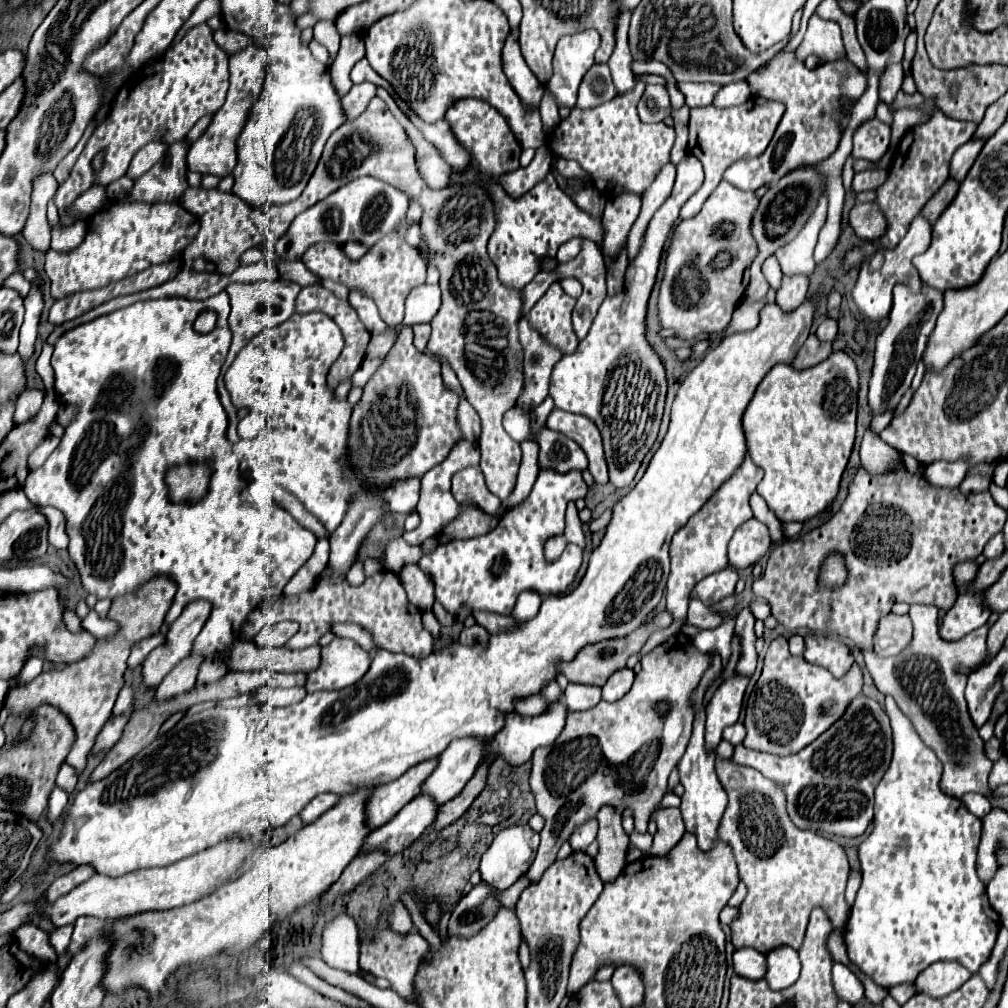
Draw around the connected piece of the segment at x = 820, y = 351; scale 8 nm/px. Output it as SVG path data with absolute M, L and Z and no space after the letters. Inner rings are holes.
M810 334L808 340L804 342L804 346L800 348L796 360L792 362L792 366L798 370L816 366L818 362L826 360L830 356L830 352L832 352L832 342L822 342L822 340L818 340L818 336Z

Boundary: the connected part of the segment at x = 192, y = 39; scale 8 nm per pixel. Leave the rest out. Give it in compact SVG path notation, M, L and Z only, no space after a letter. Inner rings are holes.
M198 24L176 46L172 46L166 52L166 56L160 58L160 62L154 62L154 74L144 76L130 90L126 100L122 100L122 90L118 92L110 116L94 130L84 152L74 164L68 180L58 188L54 196L58 214L62 216L64 224L72 224L72 218L66 212L68 206L92 184L106 186L122 178L126 174L132 156L142 146L146 146L146 142L152 140L174 142L174 140L182 140L182 136L186 134L190 142L194 142L204 132L204 128L212 122L212 114L208 112L216 112L224 104L226 92L228 92L228 54L216 46L208 24ZM100 150L106 150L104 166L98 174L94 174L90 162Z

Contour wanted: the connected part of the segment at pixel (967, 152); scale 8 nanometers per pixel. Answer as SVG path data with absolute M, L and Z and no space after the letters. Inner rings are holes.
M976 140L976 142L966 142L964 146L960 146L954 156L952 156L952 162L950 162L950 178L956 180L956 182L962 182L968 174L968 170L972 168L980 148L982 148L984 142Z

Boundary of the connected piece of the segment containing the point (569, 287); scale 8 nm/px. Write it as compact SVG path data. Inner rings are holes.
M566 278L566 280L560 280L560 286L562 286L572 298L578 298L578 296L582 294L582 282L580 282L580 280Z

